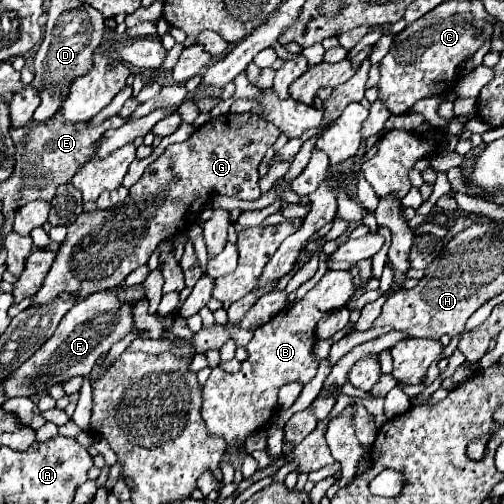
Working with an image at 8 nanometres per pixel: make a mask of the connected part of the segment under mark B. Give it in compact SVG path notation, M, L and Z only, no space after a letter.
M326 271L318 285L306 293L302 301L284 309L272 321L253 332L248 343L248 359L242 363L238 373L226 373L220 367L214 367L206 385L204 385L204 407L202 419L210 435L226 439L224 457L230 459L234 469L240 469L242 459L248 455L244 441L250 433L264 427L276 411L276 399L282 385L300 381L308 383L318 369L314 357L314 329L320 317L328 311L342 309L354 295L354 277L350 271Z

